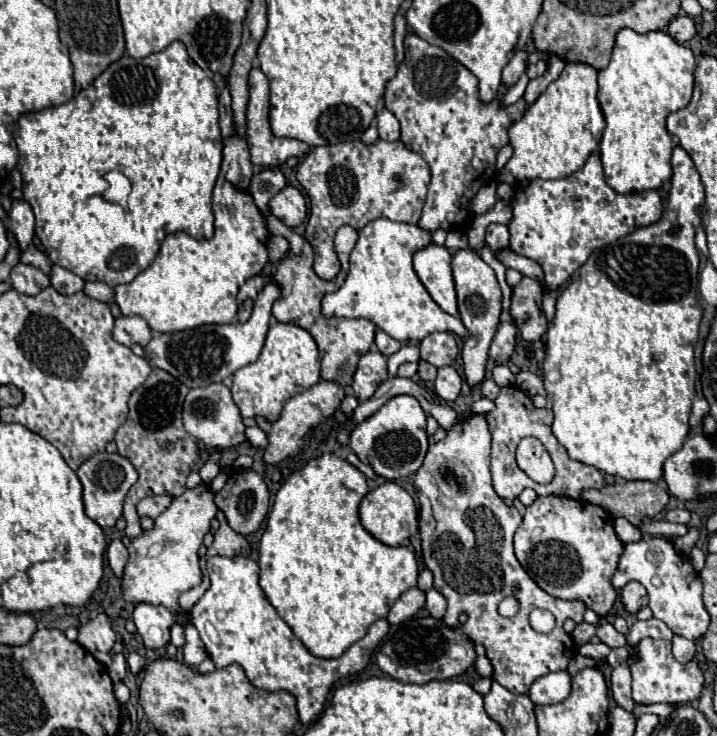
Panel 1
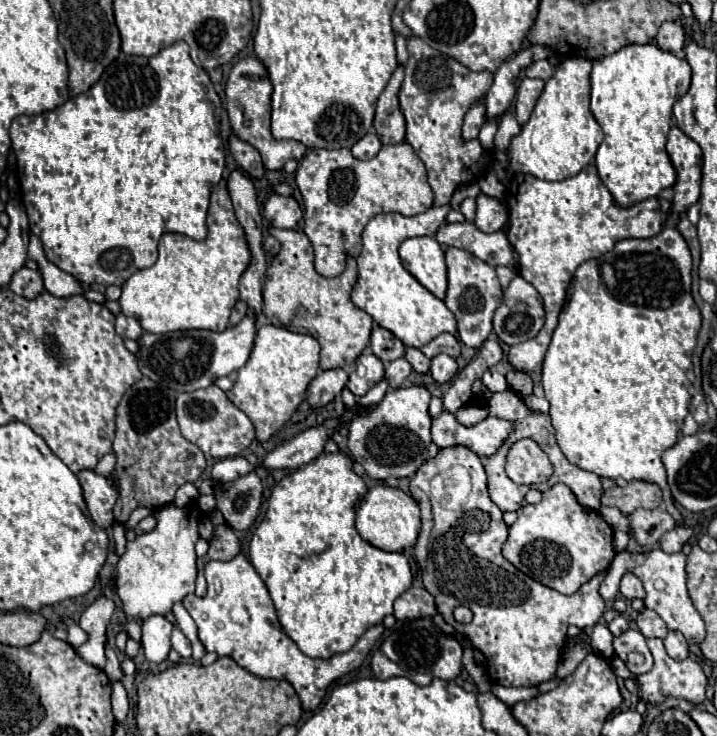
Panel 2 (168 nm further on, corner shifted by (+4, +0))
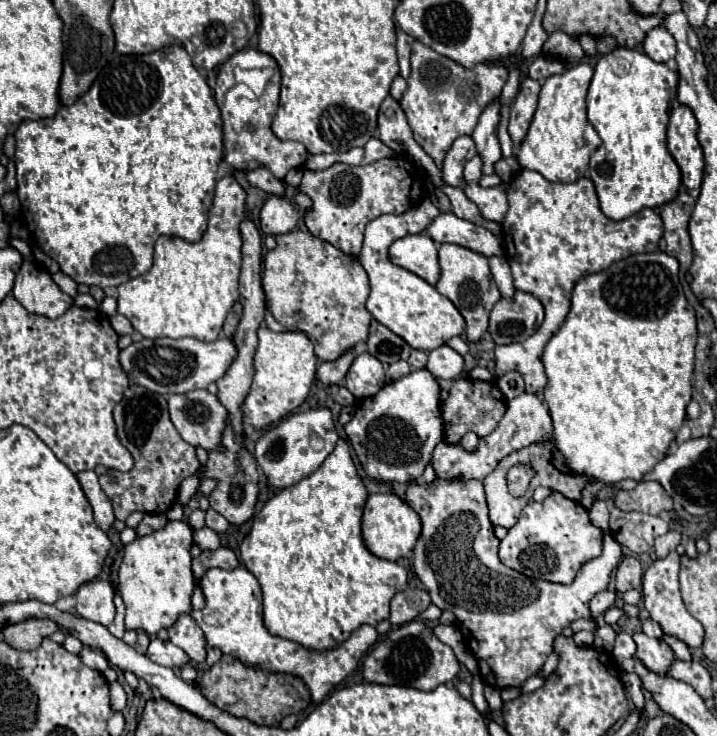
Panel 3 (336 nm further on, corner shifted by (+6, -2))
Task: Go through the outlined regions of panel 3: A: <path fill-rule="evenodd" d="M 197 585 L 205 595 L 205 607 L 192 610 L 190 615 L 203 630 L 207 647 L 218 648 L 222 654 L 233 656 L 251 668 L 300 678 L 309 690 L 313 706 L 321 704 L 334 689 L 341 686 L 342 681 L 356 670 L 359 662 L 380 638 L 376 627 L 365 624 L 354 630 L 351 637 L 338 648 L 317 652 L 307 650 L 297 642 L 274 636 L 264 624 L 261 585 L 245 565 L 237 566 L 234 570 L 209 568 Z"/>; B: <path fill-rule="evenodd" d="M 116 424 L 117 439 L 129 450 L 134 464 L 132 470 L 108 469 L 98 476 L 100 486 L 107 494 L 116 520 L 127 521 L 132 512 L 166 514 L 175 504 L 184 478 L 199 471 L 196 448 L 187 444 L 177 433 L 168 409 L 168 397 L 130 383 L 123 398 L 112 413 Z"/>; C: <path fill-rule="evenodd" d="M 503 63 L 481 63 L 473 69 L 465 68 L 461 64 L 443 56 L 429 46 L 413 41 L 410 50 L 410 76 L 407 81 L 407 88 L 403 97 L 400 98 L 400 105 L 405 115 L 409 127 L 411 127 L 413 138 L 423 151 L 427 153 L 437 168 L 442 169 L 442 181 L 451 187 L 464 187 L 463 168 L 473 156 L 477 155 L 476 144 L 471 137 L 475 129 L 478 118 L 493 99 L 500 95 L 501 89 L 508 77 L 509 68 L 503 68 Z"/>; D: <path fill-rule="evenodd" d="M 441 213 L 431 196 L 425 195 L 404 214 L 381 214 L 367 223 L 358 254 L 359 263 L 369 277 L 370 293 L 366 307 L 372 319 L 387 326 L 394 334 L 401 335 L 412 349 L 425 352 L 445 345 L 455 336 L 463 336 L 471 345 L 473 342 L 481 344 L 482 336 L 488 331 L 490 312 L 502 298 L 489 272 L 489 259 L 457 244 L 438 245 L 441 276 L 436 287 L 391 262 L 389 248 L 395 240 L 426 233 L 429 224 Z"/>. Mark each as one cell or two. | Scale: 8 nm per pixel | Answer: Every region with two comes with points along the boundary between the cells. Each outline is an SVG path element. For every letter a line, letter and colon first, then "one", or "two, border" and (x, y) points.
A: one
B: one
C: two, border (470, 135), (460, 135), (450, 145), (444, 156), (442, 168)
D: two, border (436, 287), (452, 303), (464, 320), (463, 335)

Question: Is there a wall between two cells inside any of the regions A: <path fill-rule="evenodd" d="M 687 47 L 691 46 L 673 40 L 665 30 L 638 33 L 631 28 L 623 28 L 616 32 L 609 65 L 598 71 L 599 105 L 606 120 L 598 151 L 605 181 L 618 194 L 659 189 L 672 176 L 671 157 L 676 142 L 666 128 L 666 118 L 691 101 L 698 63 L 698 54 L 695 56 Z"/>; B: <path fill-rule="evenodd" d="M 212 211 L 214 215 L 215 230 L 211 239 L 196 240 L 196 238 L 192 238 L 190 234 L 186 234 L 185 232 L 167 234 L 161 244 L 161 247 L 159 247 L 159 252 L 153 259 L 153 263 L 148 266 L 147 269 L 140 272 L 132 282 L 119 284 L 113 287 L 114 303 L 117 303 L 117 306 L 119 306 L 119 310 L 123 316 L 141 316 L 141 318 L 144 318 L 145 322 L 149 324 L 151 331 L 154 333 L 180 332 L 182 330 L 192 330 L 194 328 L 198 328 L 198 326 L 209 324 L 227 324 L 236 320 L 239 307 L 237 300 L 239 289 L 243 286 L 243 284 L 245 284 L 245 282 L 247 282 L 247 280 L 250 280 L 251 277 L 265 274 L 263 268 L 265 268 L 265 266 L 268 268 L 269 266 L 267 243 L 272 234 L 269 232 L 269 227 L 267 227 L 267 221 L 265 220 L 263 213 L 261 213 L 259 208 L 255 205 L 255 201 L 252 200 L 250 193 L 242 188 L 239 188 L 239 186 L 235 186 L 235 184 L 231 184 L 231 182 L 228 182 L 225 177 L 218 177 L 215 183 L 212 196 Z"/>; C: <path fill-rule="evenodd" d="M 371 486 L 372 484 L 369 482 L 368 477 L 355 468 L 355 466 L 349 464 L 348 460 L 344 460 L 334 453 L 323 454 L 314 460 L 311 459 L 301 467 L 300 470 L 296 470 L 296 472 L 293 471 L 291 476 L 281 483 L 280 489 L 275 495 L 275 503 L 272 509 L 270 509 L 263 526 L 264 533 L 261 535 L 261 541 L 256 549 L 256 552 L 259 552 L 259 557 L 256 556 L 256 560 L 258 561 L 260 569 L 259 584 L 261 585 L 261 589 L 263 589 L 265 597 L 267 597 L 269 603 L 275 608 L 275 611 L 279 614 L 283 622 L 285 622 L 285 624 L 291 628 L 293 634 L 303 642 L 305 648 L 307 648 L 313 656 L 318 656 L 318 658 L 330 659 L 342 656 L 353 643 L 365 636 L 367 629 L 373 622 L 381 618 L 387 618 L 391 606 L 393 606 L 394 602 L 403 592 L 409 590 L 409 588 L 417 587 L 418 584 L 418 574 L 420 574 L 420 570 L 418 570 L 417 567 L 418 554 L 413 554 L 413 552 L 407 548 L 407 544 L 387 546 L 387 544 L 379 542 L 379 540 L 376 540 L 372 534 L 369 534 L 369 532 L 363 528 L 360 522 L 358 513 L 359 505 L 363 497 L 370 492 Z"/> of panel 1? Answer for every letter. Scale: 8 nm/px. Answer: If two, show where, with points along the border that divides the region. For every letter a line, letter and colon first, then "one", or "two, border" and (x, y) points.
A: one
B: one
C: one

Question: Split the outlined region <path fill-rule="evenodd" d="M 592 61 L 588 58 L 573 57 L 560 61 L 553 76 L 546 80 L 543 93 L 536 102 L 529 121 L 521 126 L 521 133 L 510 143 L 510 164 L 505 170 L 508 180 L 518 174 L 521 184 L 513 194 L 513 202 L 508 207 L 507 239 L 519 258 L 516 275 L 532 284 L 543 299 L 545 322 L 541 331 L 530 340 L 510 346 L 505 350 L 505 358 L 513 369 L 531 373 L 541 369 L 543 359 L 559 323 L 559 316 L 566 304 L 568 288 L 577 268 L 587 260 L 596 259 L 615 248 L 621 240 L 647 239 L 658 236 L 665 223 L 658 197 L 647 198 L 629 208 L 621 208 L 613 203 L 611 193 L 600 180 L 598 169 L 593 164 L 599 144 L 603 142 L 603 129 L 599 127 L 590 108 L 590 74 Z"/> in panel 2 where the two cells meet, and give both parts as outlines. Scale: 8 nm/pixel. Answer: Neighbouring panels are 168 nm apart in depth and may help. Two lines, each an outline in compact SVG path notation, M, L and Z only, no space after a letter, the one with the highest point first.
M573 57L560 61L560 65L554 69L553 76L546 80L543 93L536 102L535 109L531 113L529 121L521 126L521 133L515 136L510 143L510 164L505 170L508 180L518 174L533 175L542 180L560 181L577 175L587 165L593 164L599 144L603 142L603 129L599 127L593 117L590 108L590 74L592 61L588 58Z
M594 164L565 180L542 180L533 175L522 175L520 179L513 202L507 204L507 239L519 258L516 275L532 284L543 299L545 322L535 338L506 348L505 358L513 369L531 373L542 367L578 266L611 252L621 240L658 236L665 216L658 197L647 198L626 209L614 204Z

